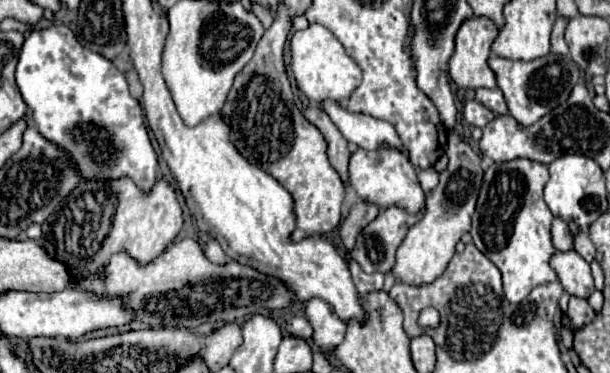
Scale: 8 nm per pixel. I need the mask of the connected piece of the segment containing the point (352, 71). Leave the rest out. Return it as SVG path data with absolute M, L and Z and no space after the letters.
M309 24L305 30L297 30L291 36L291 70L295 74L299 90L311 102L323 102L325 98L333 98L337 102L349 98L353 90L361 84L361 68L347 54L345 46L329 32L329 28L321 24Z

